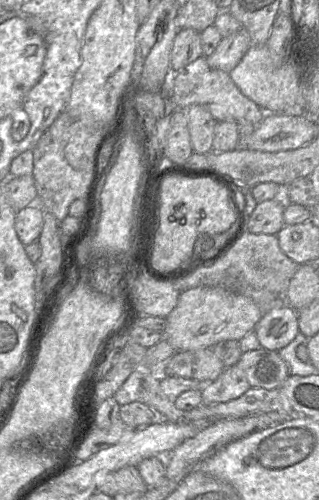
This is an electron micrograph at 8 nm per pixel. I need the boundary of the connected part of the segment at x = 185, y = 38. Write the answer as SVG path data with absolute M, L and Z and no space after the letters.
M179 29L170 53L171 74L180 71L201 56L203 53L200 33L193 29Z

